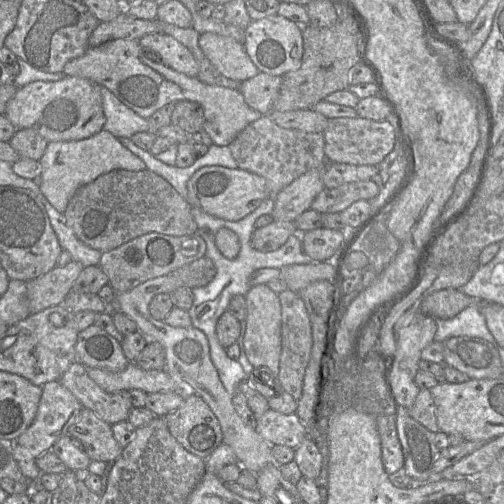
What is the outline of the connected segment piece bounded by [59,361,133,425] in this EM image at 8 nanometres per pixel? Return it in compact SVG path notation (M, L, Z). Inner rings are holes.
M73 362L59 381L73 393L83 408L91 409L108 424L113 425L128 419L133 407L129 391L104 391L89 377L87 368L81 362Z

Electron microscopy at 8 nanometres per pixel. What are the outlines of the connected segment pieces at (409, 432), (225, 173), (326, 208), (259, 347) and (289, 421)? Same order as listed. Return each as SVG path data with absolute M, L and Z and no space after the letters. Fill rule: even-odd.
M397 405L396 414L404 465L390 474L389 480L397 488L429 482L433 464L441 450L434 443L434 433L409 416L406 408Z
M205 166L197 170L187 184L187 201L192 207L229 221L238 221L253 212L269 197L269 190L263 177L240 169L223 166Z
M373 180L350 182L333 189L325 188L313 200L311 208L321 214L341 213L356 201L371 201L378 192Z
M267 284L251 287L245 296L247 316L246 331L244 335L244 348L249 362L257 367L268 367L274 377L279 374L279 361L281 354L281 304L278 294L271 290Z
M268 409L256 419L256 431L270 445L285 445L296 449L308 436L308 428L296 413L282 414Z

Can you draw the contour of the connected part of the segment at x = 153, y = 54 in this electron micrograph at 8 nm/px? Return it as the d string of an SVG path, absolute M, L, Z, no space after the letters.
M163 32L147 34L139 39L147 57L190 77L198 76L198 64L190 50Z

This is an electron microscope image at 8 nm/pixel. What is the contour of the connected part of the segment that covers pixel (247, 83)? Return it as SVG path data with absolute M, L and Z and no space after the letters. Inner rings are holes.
M260 72L256 76L241 82L239 91L248 106L262 115L268 115L273 111L281 82L281 76Z

